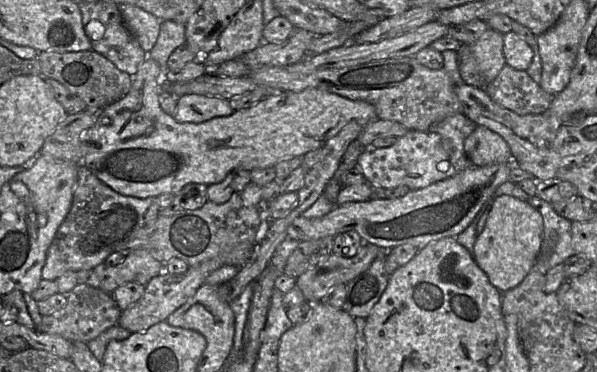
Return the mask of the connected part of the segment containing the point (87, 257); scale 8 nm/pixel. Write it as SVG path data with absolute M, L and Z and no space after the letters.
M78 164L71 209L48 249L42 278L55 281L66 271L93 270L113 252L124 250L139 230L152 226L159 211L157 196L138 198L122 195L103 183L86 166Z

